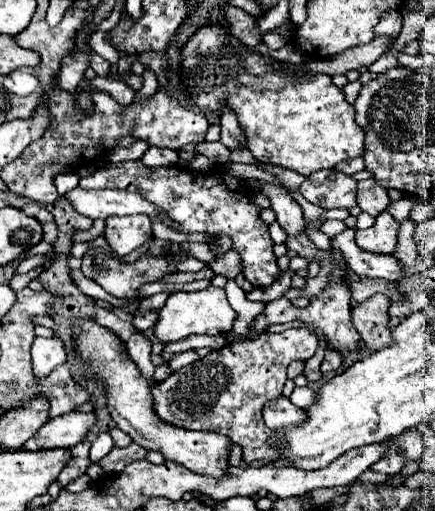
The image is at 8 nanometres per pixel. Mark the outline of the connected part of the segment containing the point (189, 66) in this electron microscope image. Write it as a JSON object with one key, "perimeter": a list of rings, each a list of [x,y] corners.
{"perimeter":[[[208,25],[198,29],[182,49],[182,83],[200,109],[220,113],[222,107],[232,105],[238,115],[240,129],[246,135],[246,145],[258,161],[280,165],[308,177],[320,169],[334,169],[340,161],[362,157],[364,131],[356,125],[352,105],[346,101],[342,89],[336,87],[328,75],[314,75],[302,81],[288,79],[288,75],[280,75],[280,71],[270,63],[270,57],[260,57],[248,51],[246,45],[236,41],[222,27]]]}

